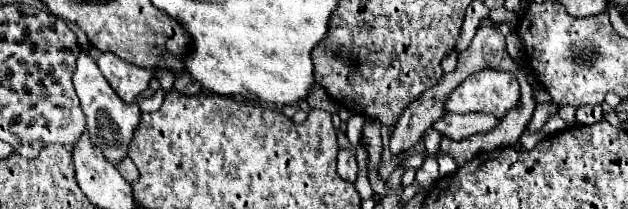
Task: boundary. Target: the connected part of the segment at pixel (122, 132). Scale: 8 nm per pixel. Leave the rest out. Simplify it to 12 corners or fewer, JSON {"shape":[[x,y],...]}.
{"shape":[[78,57],[74,89],[92,143],[128,155],[138,105],[120,101],[94,57]]}

